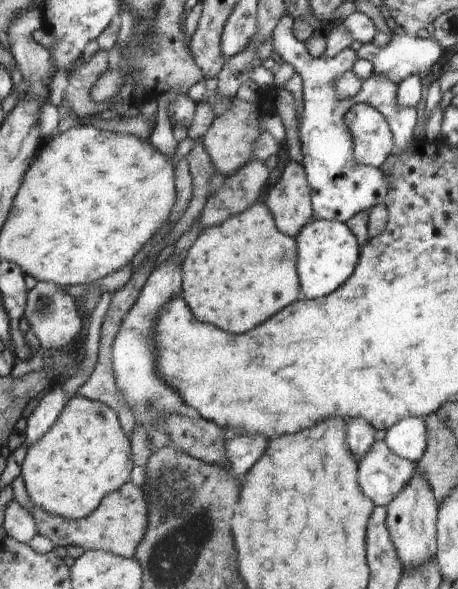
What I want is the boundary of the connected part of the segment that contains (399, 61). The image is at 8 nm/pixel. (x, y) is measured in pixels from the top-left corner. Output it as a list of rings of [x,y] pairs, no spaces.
[[[404,34],[404,36],[394,36],[394,39],[385,48],[378,48],[373,42],[363,44],[357,51],[357,58],[370,60],[373,64],[374,73],[386,75],[398,84],[411,74],[423,77],[434,66],[434,63],[438,61],[442,51],[438,41],[429,34],[417,36]]]

